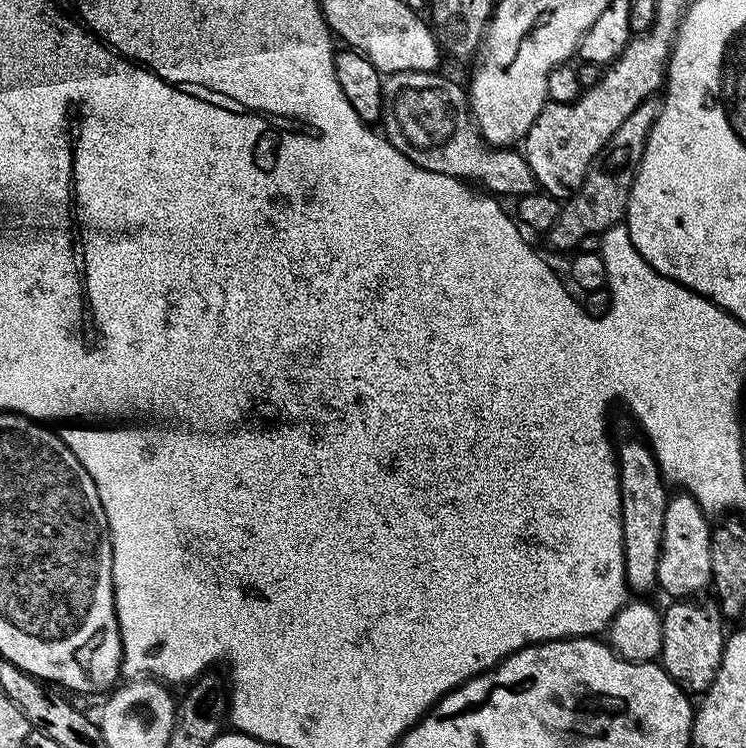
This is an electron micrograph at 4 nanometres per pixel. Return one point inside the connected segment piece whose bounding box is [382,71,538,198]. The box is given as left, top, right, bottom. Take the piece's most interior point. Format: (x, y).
(426, 119)

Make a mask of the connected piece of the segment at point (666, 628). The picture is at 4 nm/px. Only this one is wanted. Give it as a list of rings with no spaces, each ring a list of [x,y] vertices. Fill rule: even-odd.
[[[676,598],[672,604],[662,612],[662,650],[658,657],[658,663],[665,674],[673,680],[678,687],[687,692],[689,697],[696,698],[707,692],[708,687],[714,682],[718,670],[722,666],[722,654],[724,653],[724,641],[726,639],[726,621],[721,616],[715,603],[703,604],[700,598]]]

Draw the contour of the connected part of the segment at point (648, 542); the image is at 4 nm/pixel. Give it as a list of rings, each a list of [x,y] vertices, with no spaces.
[[[643,439],[624,440],[616,449],[616,491],[622,506],[622,546],[624,582],[633,593],[648,594],[657,587],[658,558],[662,544],[662,522],[666,518],[669,489],[651,448]]]

